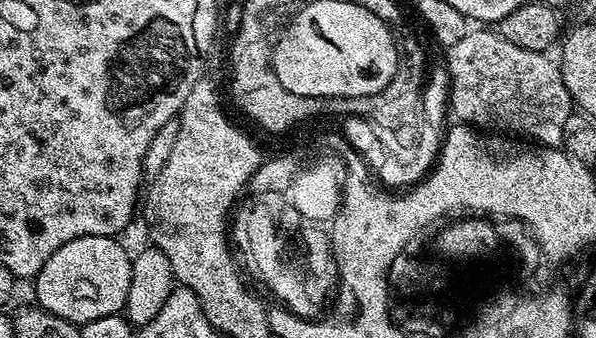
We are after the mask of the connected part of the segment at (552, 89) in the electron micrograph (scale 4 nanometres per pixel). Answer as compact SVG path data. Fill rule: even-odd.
M488 27L470 31L458 43L447 46L448 61L446 68L450 83L448 85L448 108L457 122L471 125L481 131L491 131L497 135L515 135L520 139L531 139L533 142L560 147L564 144L566 115L574 111L570 91L562 83L562 71L555 60L551 61L548 53L530 51L518 47L502 35Z

